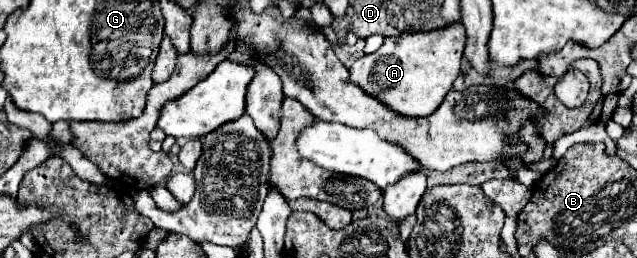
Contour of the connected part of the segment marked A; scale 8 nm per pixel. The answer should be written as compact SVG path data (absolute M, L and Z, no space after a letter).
M452 22L452 26L444 26L444 30L412 32L412 34L402 34L398 38L390 36L390 38L384 38L384 44L374 54L362 56L352 64L350 78L356 86L376 96L398 114L414 116L414 118L430 116L440 106L444 96L452 90L454 80L460 76L460 62L462 62L464 46L466 46L466 30L462 22Z

